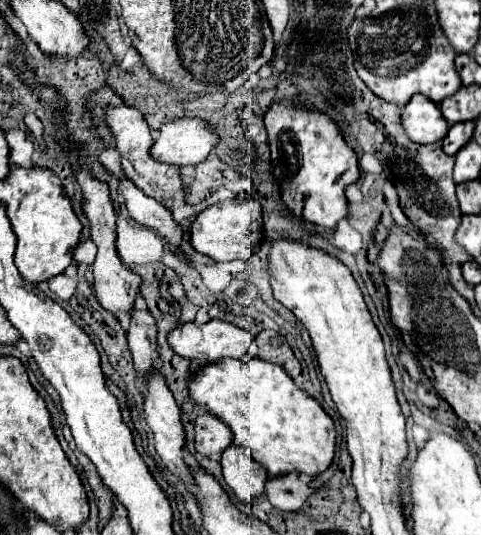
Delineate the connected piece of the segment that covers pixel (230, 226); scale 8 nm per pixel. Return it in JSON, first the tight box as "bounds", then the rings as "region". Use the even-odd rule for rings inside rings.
{"bounds":[190,199,262,261],"region":[[[254,199],[238,203],[218,203],[206,207],[190,225],[192,247],[214,261],[248,261],[262,239],[262,207]]]}

